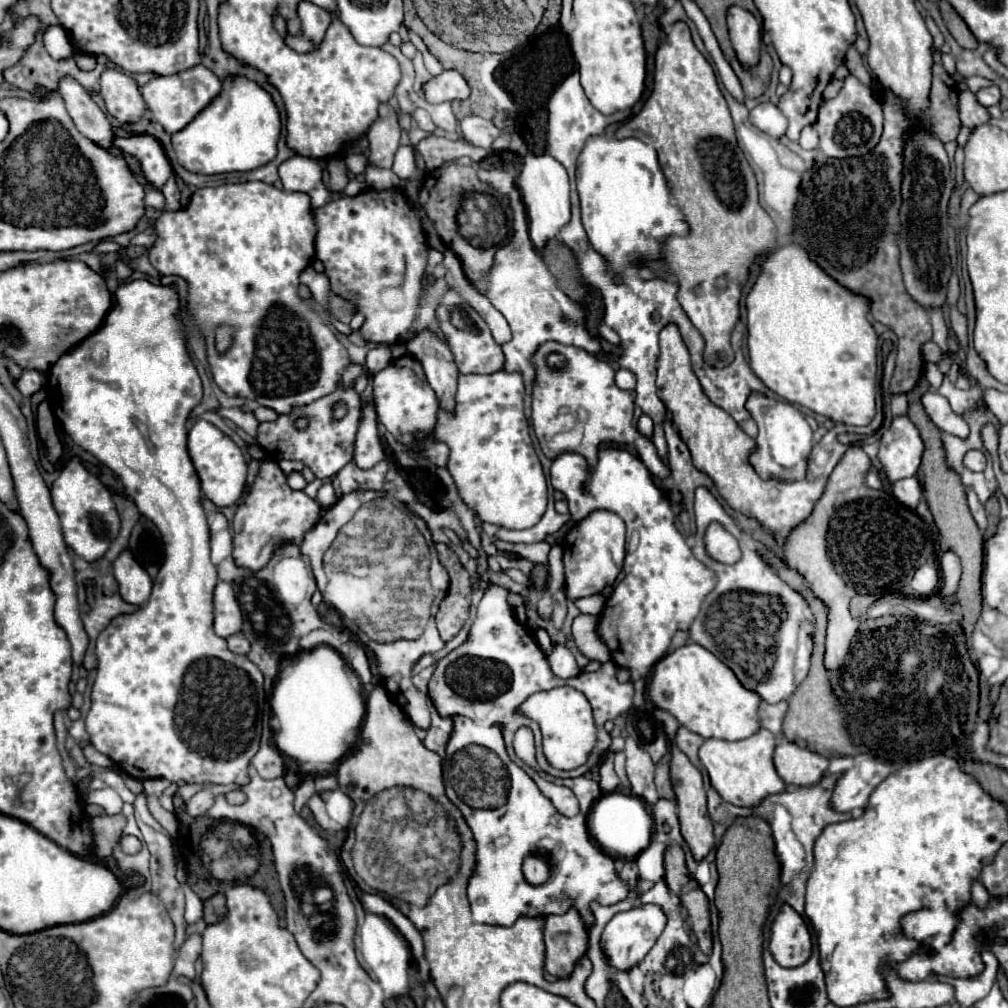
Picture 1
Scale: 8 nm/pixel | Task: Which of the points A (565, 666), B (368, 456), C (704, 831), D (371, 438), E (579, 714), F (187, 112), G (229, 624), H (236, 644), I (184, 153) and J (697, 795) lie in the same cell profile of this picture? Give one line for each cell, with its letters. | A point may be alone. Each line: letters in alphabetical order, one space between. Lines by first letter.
A
B D
C J
E
F
G
H
I

